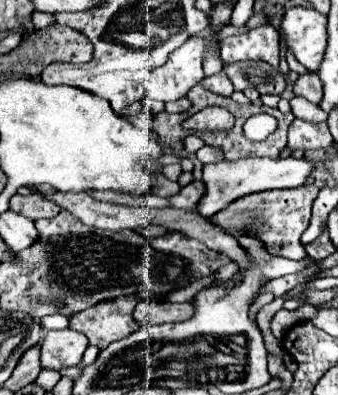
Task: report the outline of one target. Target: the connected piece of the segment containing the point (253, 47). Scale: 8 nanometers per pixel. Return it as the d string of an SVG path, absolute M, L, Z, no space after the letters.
M262 24L238 36L230 36L220 42L222 58L226 62L264 60L278 66L280 60L280 34L272 24Z

